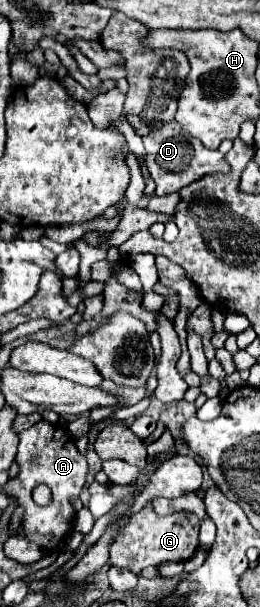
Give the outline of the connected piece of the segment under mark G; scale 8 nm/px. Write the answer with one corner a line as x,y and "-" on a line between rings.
148,501
136,515
130,517
126,531
122,531
114,545
110,547
110,563
114,567
128,569
132,573
140,573
144,567
158,567
164,563
184,563
188,561
200,541
198,541
198,531
200,531
200,521
192,513
174,513
168,517
160,517
154,509
152,503

